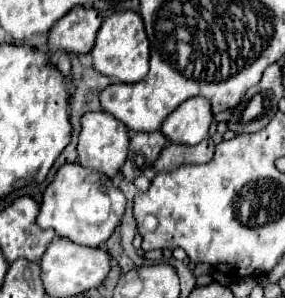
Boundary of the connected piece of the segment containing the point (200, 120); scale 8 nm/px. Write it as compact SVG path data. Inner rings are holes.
M191 97L183 101L161 125L161 131L171 143L197 145L209 135L213 111L209 99Z

